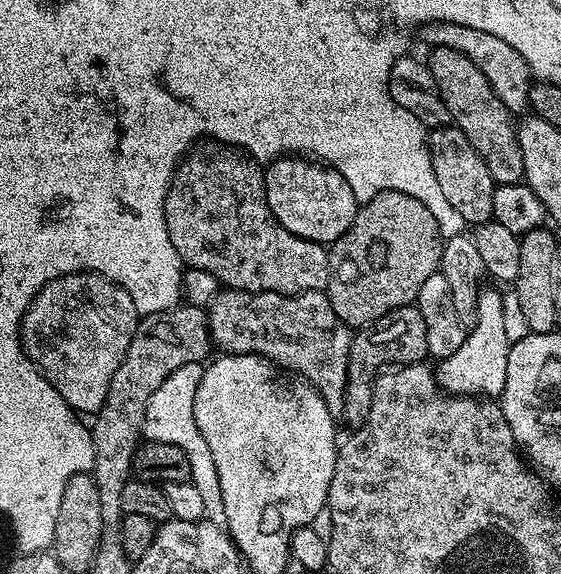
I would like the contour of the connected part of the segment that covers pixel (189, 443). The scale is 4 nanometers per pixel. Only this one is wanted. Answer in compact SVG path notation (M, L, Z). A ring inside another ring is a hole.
M185 378L185 382L169 382L169 386L159 384L147 404L147 416L149 431L144 437L150 442L162 442L163 444L175 444L187 452L187 460L191 460L191 472L193 477L191 484L199 488L203 496L204 521L225 528L227 524L227 512L223 510L223 492L219 492L219 472L215 472L215 460L211 460L211 448L207 448L207 440L199 432L199 424L195 424L195 390L193 378Z

